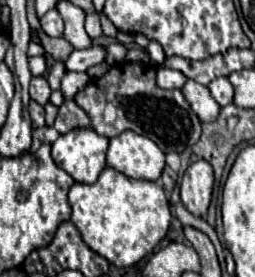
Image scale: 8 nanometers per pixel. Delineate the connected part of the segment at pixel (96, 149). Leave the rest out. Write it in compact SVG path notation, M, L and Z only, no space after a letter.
M76 128L52 144L52 158L76 182L94 184L106 168L106 150L106 136L96 134L92 128Z

